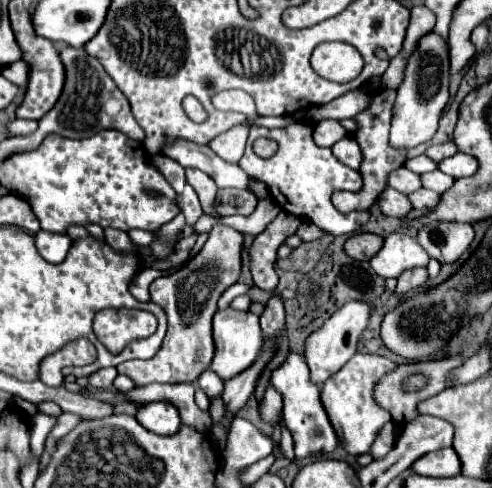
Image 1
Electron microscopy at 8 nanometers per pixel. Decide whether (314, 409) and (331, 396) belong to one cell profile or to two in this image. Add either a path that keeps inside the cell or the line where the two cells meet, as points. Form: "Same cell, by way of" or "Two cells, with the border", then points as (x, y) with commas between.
Two cells, with the border (321, 387), (320, 398), (324, 408), (327, 410), (328, 418), (337, 432), (339, 443)

